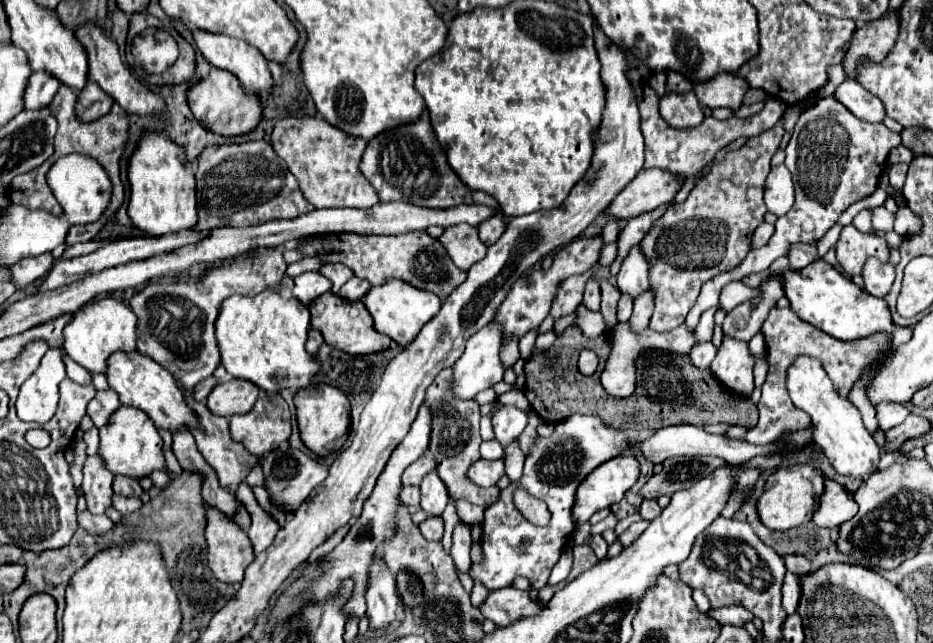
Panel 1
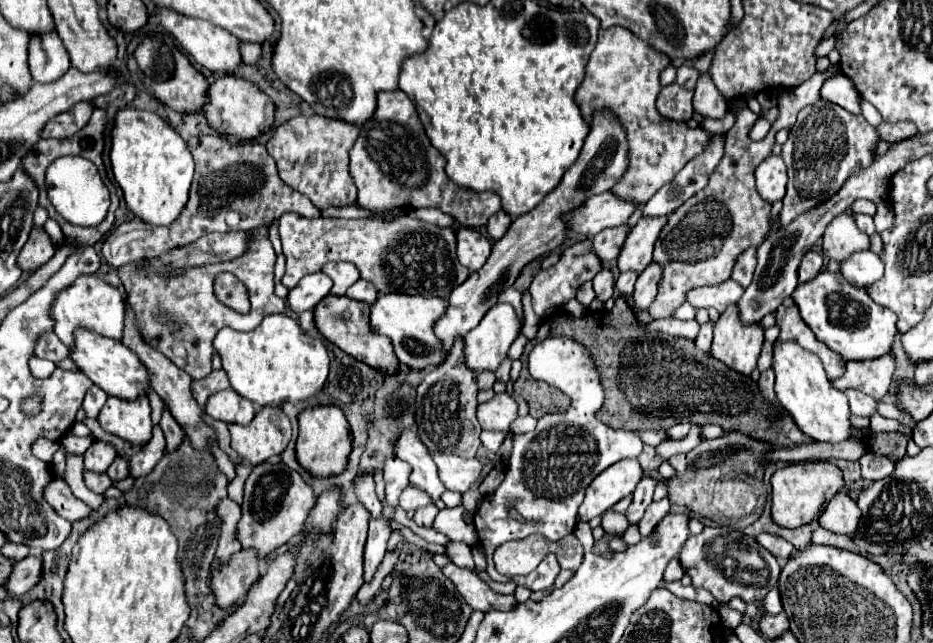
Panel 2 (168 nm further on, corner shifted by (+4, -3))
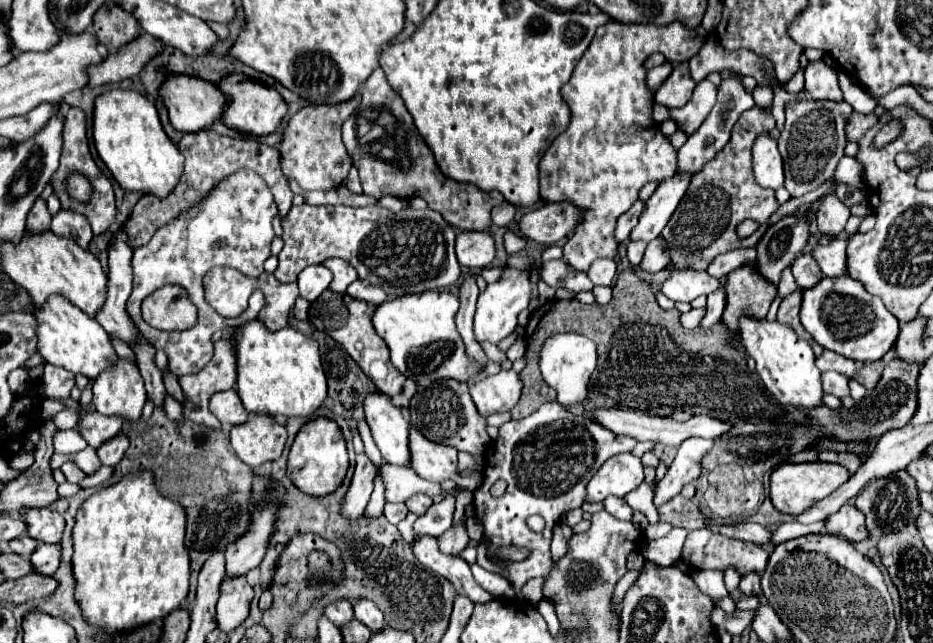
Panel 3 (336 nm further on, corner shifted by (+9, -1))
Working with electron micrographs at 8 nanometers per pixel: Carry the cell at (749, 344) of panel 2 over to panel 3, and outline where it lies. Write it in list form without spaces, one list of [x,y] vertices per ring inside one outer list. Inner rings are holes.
[[[747,262],[727,278],[727,308],[723,312],[723,322],[739,334],[739,316],[755,314],[757,318],[765,318],[773,298],[777,296],[777,286],[757,274],[755,262]]]

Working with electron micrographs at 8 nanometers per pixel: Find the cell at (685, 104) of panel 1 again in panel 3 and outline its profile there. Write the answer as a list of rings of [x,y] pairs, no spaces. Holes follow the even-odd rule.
[[[679,62],[675,64],[671,76],[661,84],[661,88],[655,92],[655,102],[667,106],[667,108],[681,108],[687,104],[695,90],[695,82],[689,74],[689,64]]]

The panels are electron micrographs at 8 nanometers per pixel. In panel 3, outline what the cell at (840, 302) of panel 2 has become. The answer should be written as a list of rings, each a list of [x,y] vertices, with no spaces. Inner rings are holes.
[[[837,276],[837,278],[823,278],[817,286],[803,292],[803,306],[801,306],[801,324],[805,330],[825,348],[833,350],[845,358],[853,358],[855,362],[873,362],[881,360],[899,334],[899,320],[885,308],[881,298],[869,294],[865,286],[849,276]]]

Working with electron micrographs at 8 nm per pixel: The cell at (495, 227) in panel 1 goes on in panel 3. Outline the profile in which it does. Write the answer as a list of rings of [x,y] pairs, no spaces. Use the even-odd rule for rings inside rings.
[[[503,202],[491,210],[491,220],[497,226],[507,226],[509,222],[513,222],[513,216],[515,216],[515,206],[509,202]]]

